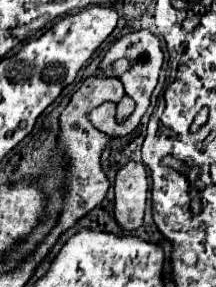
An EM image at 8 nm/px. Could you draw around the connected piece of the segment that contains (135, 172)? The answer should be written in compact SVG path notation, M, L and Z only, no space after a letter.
M126 163L114 181L114 215L124 229L136 229L144 217L146 205L146 167L142 163Z

